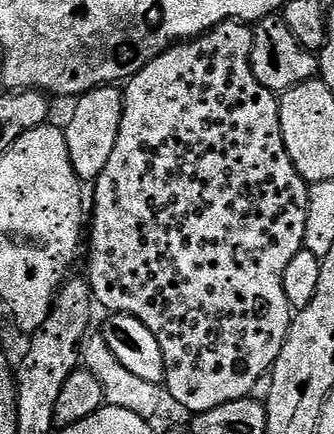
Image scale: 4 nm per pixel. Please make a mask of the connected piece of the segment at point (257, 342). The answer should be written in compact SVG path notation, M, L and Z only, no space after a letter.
M237 20L221 22L220 25L209 30L207 34L202 34L196 39L187 40L177 46L171 46L169 50L166 50L160 56L156 56L156 60L149 62L140 73L129 79L124 86L124 97L122 99L124 112L120 120L120 136L116 136L116 149L112 152L112 157L108 160L108 164L104 164L104 172L100 172L100 176L93 183L94 219L91 222L89 219L88 222L88 234L90 230L90 274L88 273L88 281L93 301L97 305L99 302L106 309L106 312L127 314L136 320L140 320L140 324L144 324L144 328L148 328L148 332L152 332L156 336L157 342L160 343L160 352L164 352L164 360L166 361L165 393L170 393L184 409L191 410L191 415L194 416L208 412L217 406L223 406L229 402L235 402L253 395L256 380L260 380L260 376L270 373L274 361L280 356L280 348L284 348L284 340L288 336L288 328L292 317L288 296L284 296L284 268L288 268L288 263L291 262L292 256L296 256L296 252L304 249L303 242L305 240L305 221L308 220L310 186L298 175L286 151L286 145L282 139L282 129L280 128L279 99L276 97L275 91L264 88L264 84L260 84L260 80L256 80L256 76L252 72L250 53L252 52L253 43L254 32L247 23Z

